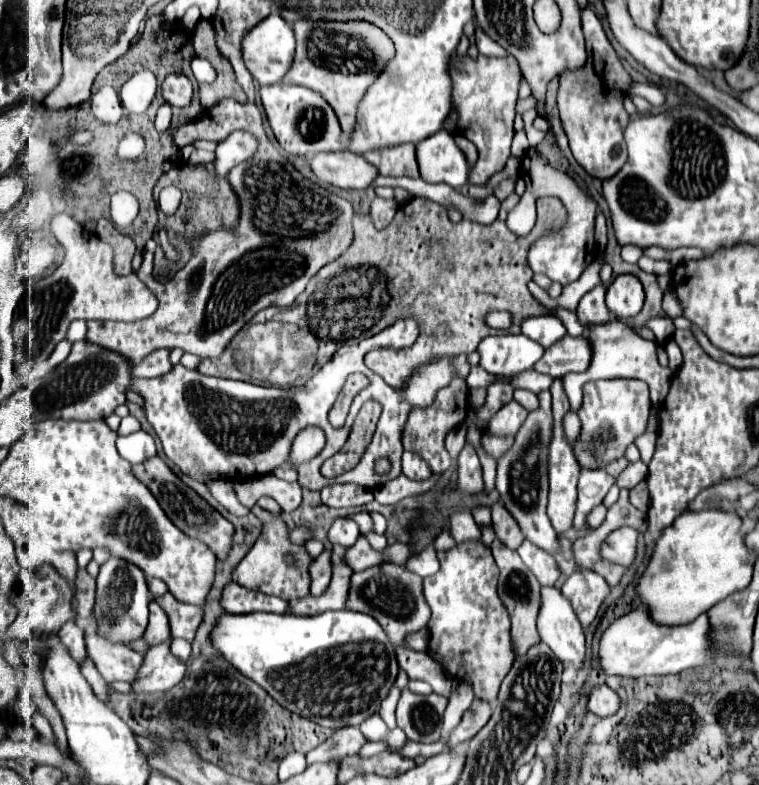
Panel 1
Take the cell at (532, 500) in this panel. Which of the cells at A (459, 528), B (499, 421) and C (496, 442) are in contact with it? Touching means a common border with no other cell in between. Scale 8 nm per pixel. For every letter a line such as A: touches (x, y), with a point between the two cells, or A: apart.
A: apart
B: touches (520, 425)
C: touches (510, 449)

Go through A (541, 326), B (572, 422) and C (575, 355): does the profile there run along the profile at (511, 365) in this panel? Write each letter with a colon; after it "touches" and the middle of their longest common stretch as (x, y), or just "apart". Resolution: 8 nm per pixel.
A: touches (533, 340)
B: apart
C: touches (538, 359)

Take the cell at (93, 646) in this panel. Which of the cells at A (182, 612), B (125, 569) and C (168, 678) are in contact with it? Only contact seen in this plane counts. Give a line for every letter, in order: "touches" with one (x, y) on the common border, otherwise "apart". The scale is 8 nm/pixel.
A: apart
B: touches (108, 638)
C: touches (139, 668)

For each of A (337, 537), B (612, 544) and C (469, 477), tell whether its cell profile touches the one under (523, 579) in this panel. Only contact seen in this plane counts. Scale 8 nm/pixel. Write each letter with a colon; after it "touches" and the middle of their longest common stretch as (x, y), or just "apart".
A: apart
B: apart
C: apart

